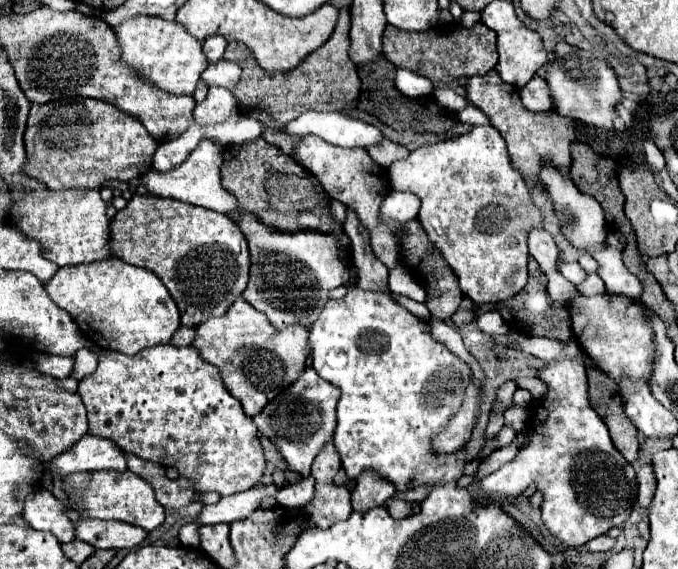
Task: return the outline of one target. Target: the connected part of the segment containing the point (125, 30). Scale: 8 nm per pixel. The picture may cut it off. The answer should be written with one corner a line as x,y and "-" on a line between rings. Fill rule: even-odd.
133,16
113,28
121,48
121,60
127,62
141,80
175,96
193,96
201,72
209,64
203,46
179,22
161,20
157,16

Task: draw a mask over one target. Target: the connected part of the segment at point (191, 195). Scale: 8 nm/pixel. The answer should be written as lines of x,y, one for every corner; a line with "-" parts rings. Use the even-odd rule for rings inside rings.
205,140
193,150
193,154
181,166
175,166
173,170
165,172
165,174
161,174
159,170
153,170
153,168
147,170
141,176
141,186
145,186
147,194
151,194
151,196
175,198
175,200
181,200
181,202
189,202
189,204
195,204
195,206
203,206
203,208
227,214
227,212
237,208
237,202
221,186
221,178
219,178
219,166
223,162
221,150
223,148
219,144
213,144
213,142

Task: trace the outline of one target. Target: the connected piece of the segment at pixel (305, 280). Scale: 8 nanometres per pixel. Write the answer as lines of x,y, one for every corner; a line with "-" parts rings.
243,216
239,228
245,234
251,252
251,278
243,298
247,298
255,310
263,312
275,328
287,328
289,324
309,328
329,298
329,290
347,284
349,280
345,264
349,262
349,254
343,252
349,250
349,238
345,234
337,238
335,234
313,230
295,234
277,232
265,228
251,216

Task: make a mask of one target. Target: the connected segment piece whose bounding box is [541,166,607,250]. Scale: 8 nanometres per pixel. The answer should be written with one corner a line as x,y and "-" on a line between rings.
545,166
541,170
541,180
545,184
545,190
547,190
547,196
553,204
553,210
559,218
559,224
561,224
561,232
563,236
579,250
589,250
601,242
605,242
605,236
607,236
607,230
605,230
605,216
603,216
603,208
601,204
591,198
591,196
585,196
581,194
575,184
561,176
559,170
553,170
553,166

